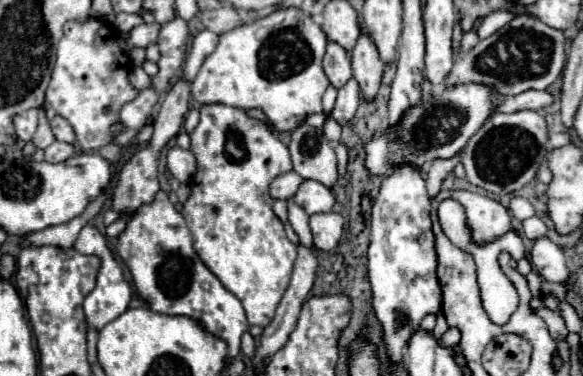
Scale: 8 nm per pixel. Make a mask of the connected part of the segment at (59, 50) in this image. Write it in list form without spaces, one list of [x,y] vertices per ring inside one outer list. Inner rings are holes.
[[[92,16],[84,24],[66,22],[64,36],[56,48],[57,58],[46,92],[46,106],[54,108],[72,124],[82,148],[96,150],[112,140],[110,126],[118,120],[118,110],[130,100],[130,96],[138,94],[138,90],[134,90],[128,82],[130,48],[146,48],[146,44],[156,42],[158,30],[160,26],[156,22],[140,24],[130,30],[130,36],[126,40],[122,40],[114,38],[114,30]],[[118,46],[122,50],[120,58],[116,52]]]

